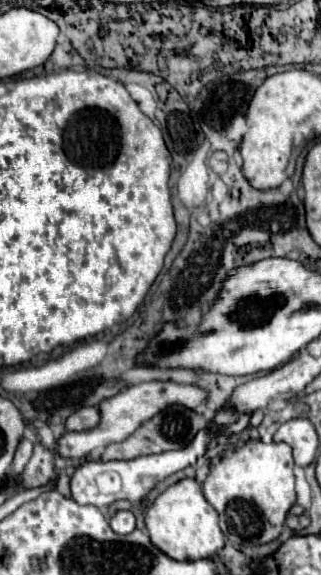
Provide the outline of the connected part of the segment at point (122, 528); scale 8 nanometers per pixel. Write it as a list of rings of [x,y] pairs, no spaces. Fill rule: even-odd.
[[[116,511],[114,515],[110,515],[108,521],[110,521],[110,527],[120,535],[126,535],[126,533],[134,531],[134,527],[136,527],[132,511]]]

